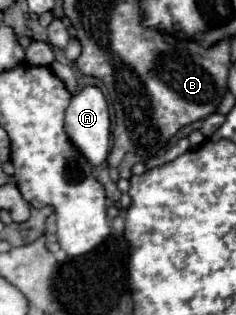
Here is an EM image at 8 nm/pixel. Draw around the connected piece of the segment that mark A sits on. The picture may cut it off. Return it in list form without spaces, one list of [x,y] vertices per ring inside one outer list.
[[[84,86],[72,96],[70,106],[66,108],[66,132],[94,168],[100,166],[108,158],[110,112],[108,112],[108,102],[98,86]]]

